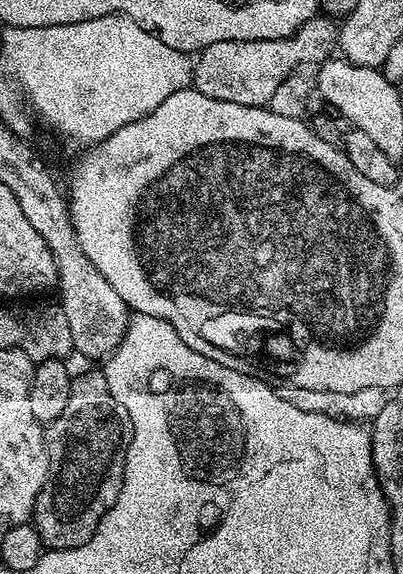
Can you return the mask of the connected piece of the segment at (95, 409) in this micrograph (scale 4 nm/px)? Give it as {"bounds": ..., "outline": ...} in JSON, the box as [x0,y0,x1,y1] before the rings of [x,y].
{"bounds":[34,372,132,549],"outline":[[[103,372],[84,373],[73,376],[70,387],[70,403],[58,419],[47,422],[46,444],[48,447],[48,481],[36,500],[34,524],[40,540],[48,549],[77,549],[86,544],[94,535],[102,515],[114,507],[114,499],[122,491],[124,460],[128,450],[128,438],[132,425],[124,408],[110,395]]]}

